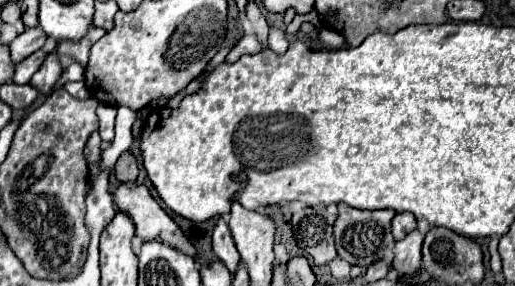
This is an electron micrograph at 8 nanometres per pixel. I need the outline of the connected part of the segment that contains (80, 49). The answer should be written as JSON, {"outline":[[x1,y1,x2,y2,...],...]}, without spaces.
{"outline":[[91,27,89,33,79,41,61,41,57,45,57,55,69,55,71,59,81,61,81,65,87,65,87,57,89,57,93,43,99,41,103,35,105,35,105,29]]}

